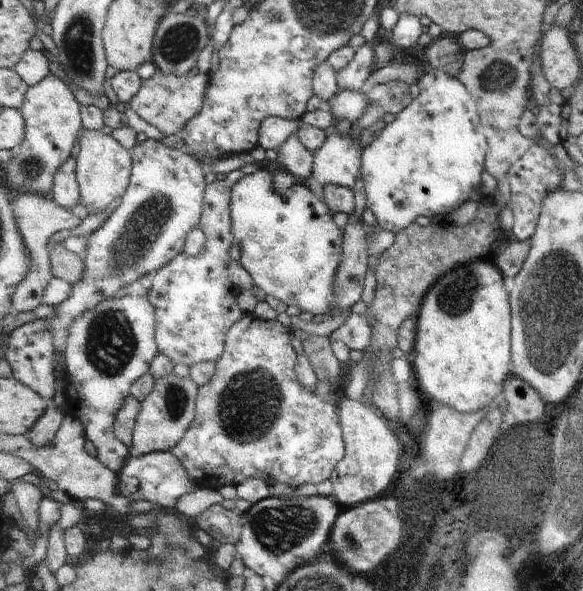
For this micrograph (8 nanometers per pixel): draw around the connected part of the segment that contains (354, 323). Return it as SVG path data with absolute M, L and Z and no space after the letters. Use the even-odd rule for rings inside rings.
M352 314L345 325L338 329L329 340L342 341L351 351L365 352L372 344L374 333L366 316Z

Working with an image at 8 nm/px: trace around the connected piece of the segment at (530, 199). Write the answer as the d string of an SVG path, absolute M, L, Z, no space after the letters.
M539 144L531 145L531 148L507 171L511 186L511 208L515 213L515 226L512 234L516 240L527 241L535 234L541 216L543 201L549 194L553 194L562 187L564 175L557 166L555 158Z

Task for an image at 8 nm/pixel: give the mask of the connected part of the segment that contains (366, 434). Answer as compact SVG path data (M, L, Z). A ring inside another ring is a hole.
M346 396L340 400L340 416L346 445L345 459L333 474L334 500L339 506L354 508L387 496L396 481L401 462L401 442L391 430L387 417L379 416L368 405Z

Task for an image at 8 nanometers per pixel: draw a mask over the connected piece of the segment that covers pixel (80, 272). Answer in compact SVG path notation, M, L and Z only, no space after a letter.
M58 242L49 254L53 275L75 287L84 280L86 262L78 254L65 250L60 243Z

